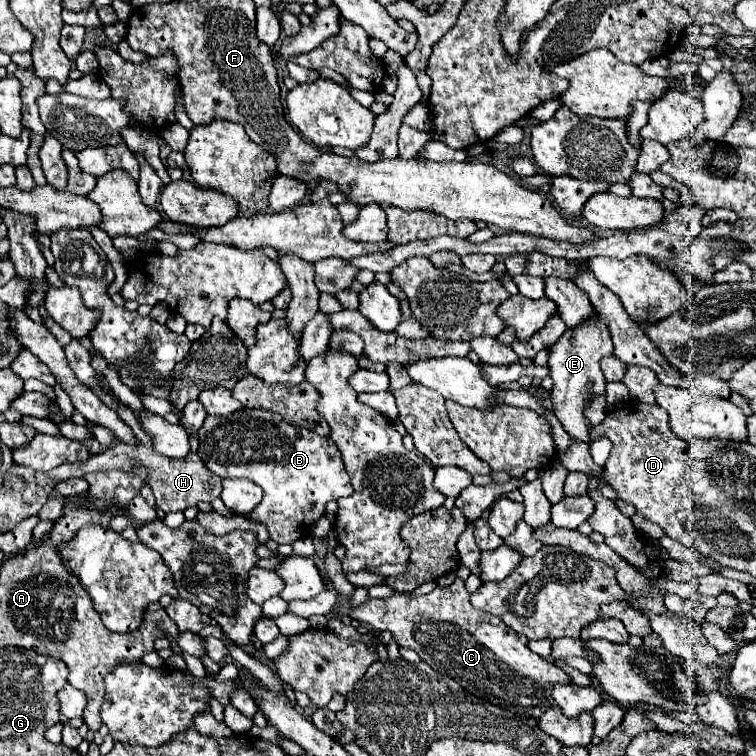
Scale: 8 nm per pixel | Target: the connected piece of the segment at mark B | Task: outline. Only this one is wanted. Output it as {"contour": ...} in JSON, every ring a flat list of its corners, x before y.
{"contour":[[240,409,226,417,206,417,204,425,198,433,200,445,198,455,204,459,204,465,216,473,218,477,244,477,254,481,262,487,264,499,262,503,246,517,264,523,268,527,270,539,276,543,294,543,302,537,302,531,308,533,312,523,324,515,324,505,332,499,346,497,352,493,352,485,348,479,348,473,342,463,342,455,332,443,330,437,316,435,314,431,304,429,304,433,286,423,278,413,266,411,266,409]]}

